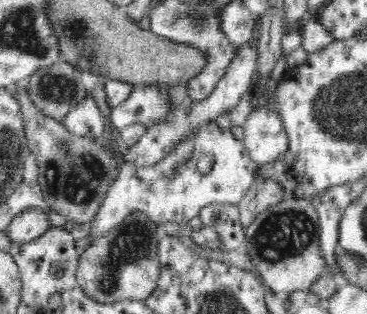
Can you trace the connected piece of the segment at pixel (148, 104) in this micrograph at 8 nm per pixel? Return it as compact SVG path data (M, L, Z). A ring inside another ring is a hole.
M134 86L131 95L117 107L109 108L107 124L115 131L140 121L147 126L165 117L172 108L166 103L165 88L157 86Z

